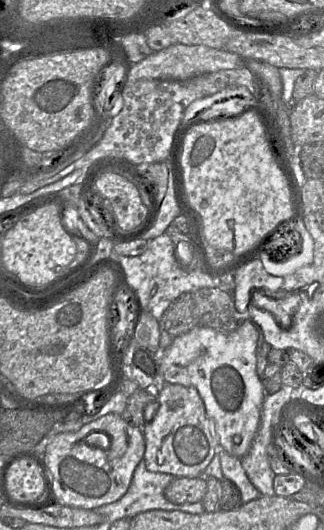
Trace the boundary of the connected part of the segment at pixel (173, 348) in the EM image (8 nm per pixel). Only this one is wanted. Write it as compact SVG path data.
M252 320L244 321L236 330L232 332L220 332L210 327L196 326L189 332L174 338L171 345L167 347L165 350L163 350L163 356L161 360L161 371L167 383L180 384L183 386L193 386L197 389L198 393L200 394L204 402L206 415L211 421L214 433L217 438L217 442L219 443L220 447L224 449L228 454L239 458L246 455L250 450L254 437L259 428L261 407L265 398L265 389L256 371L257 340L258 340L258 332L256 329L256 325L252 322Z

